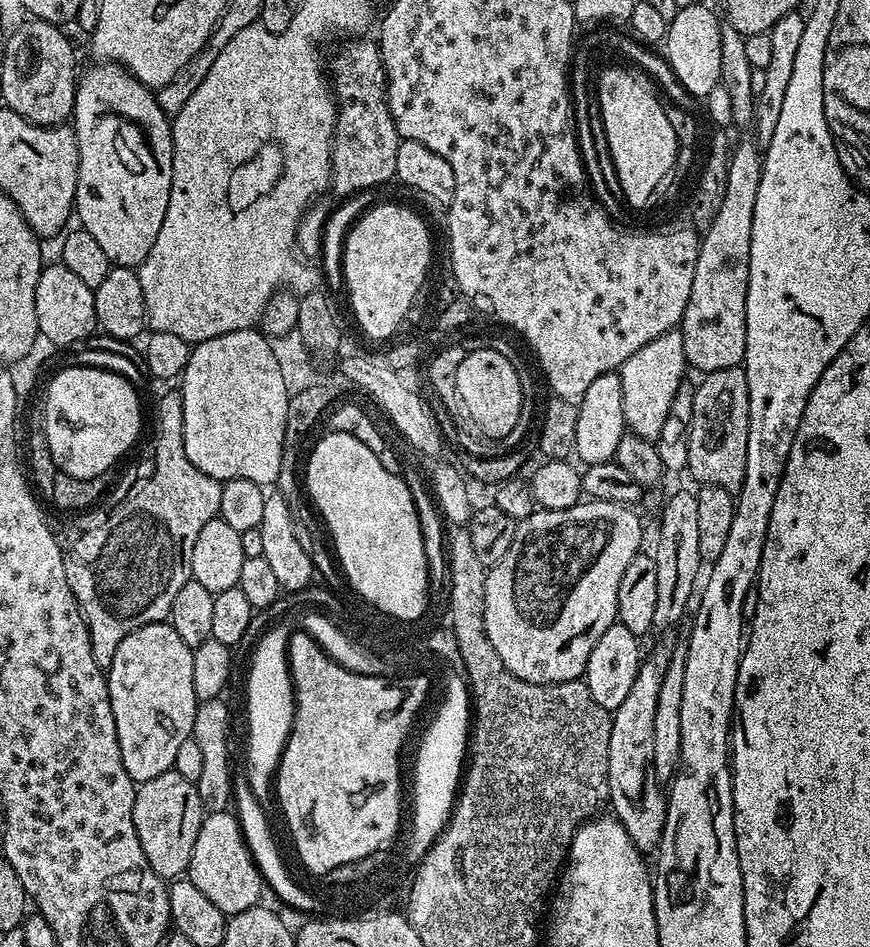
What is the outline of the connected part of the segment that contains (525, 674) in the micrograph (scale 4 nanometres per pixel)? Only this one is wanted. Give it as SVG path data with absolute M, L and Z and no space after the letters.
M588 500L577 502L570 509L564 510L534 510L525 520L519 521L514 530L513 541L500 561L487 569L486 592L484 594L484 629L486 638L490 638L490 646L494 646L498 658L502 658L502 666L510 670L518 678L535 684L561 684L571 680L579 680L586 670L586 662L590 662L590 650L598 643L598 638L610 630L612 624L617 623L618 610L618 582L622 582L622 573L626 566L641 551L640 548L640 520L632 513L633 509L627 504L606 502L605 500Z

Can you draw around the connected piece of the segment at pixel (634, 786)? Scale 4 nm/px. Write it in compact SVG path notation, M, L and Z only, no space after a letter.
M667 647L656 648L649 656L647 653L641 659L638 678L634 678L634 686L630 686L630 694L626 694L622 706L612 712L610 726L610 812L625 827L630 840L643 854L659 849L664 833L664 819L668 813L665 789L654 774L654 710L658 710L658 690L662 686L669 659L670 652Z

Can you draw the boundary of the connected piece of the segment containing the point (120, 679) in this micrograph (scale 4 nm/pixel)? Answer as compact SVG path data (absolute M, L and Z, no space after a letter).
M161 622L159 624L147 624L122 638L118 642L118 650L114 650L114 658L106 665L106 675L108 678L108 689L110 690L110 706L114 710L114 726L118 730L118 750L122 750L122 766L126 766L126 774L135 780L137 785L145 784L150 778L158 778L158 774L173 771L172 763L178 754L178 749L182 747L182 742L190 739L192 727L194 726L194 714L196 713L197 699L194 694L194 658L192 649L178 638L178 630L172 628L171 623Z

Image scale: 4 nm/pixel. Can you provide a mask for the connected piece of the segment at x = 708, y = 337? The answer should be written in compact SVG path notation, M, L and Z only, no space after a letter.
M748 138L740 145L731 149L728 158L728 173L726 174L726 195L722 197L722 207L719 208L714 222L710 222L708 228L703 229L700 236L700 249L698 250L698 266L694 266L694 286L690 286L690 302L686 302L684 316L680 319L678 330L682 334L684 343L684 358L689 369L697 368L700 374L707 374L714 370L726 370L727 368L738 368L743 365L744 355L746 354L746 290L750 282L750 238L754 230L754 202L758 202L758 182L762 178L762 159L761 145L755 139Z

